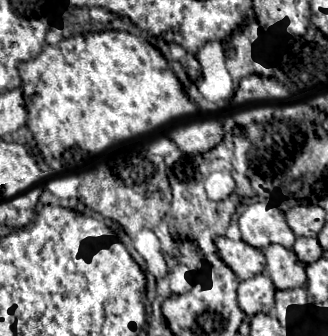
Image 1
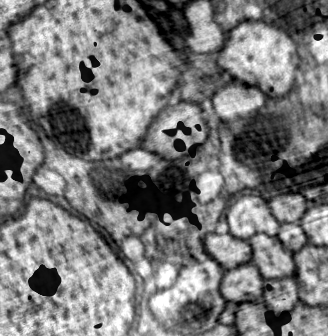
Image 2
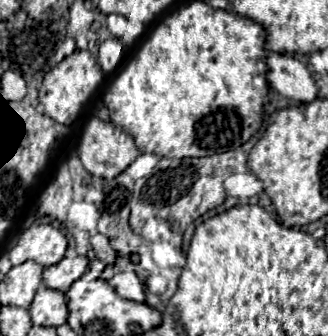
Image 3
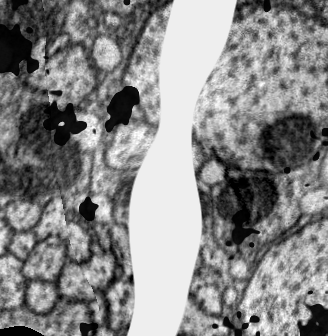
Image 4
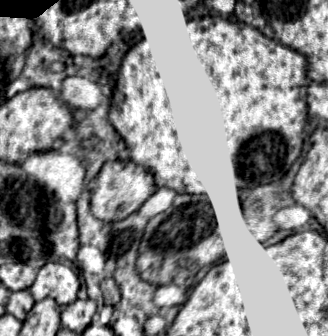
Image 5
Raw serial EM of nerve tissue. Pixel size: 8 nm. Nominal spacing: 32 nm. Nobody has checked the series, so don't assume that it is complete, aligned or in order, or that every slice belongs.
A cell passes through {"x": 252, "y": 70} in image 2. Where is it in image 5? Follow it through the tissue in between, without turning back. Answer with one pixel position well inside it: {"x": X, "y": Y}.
{"x": 28, "y": 122}

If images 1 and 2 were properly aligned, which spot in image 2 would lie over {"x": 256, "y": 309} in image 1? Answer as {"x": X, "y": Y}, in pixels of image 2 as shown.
{"x": 241, "y": 298}

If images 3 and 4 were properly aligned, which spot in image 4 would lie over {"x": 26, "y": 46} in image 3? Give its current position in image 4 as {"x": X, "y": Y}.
{"x": 23, "y": 10}

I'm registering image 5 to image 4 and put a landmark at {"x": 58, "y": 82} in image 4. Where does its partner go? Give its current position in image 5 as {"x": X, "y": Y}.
{"x": 24, "y": 122}

